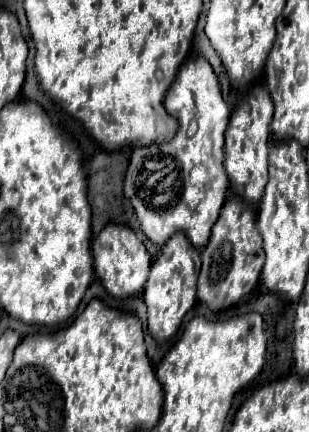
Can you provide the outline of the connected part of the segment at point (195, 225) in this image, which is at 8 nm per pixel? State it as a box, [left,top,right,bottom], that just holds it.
[123,54,229,250]

